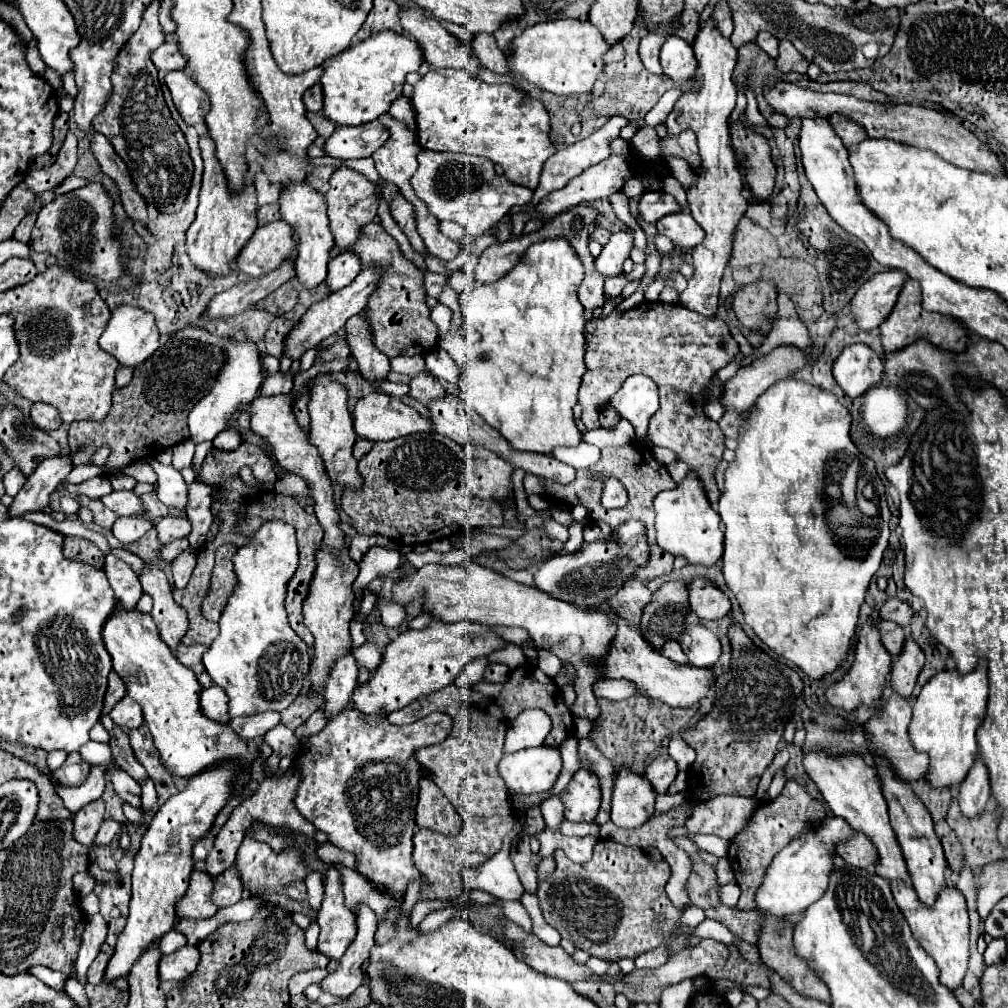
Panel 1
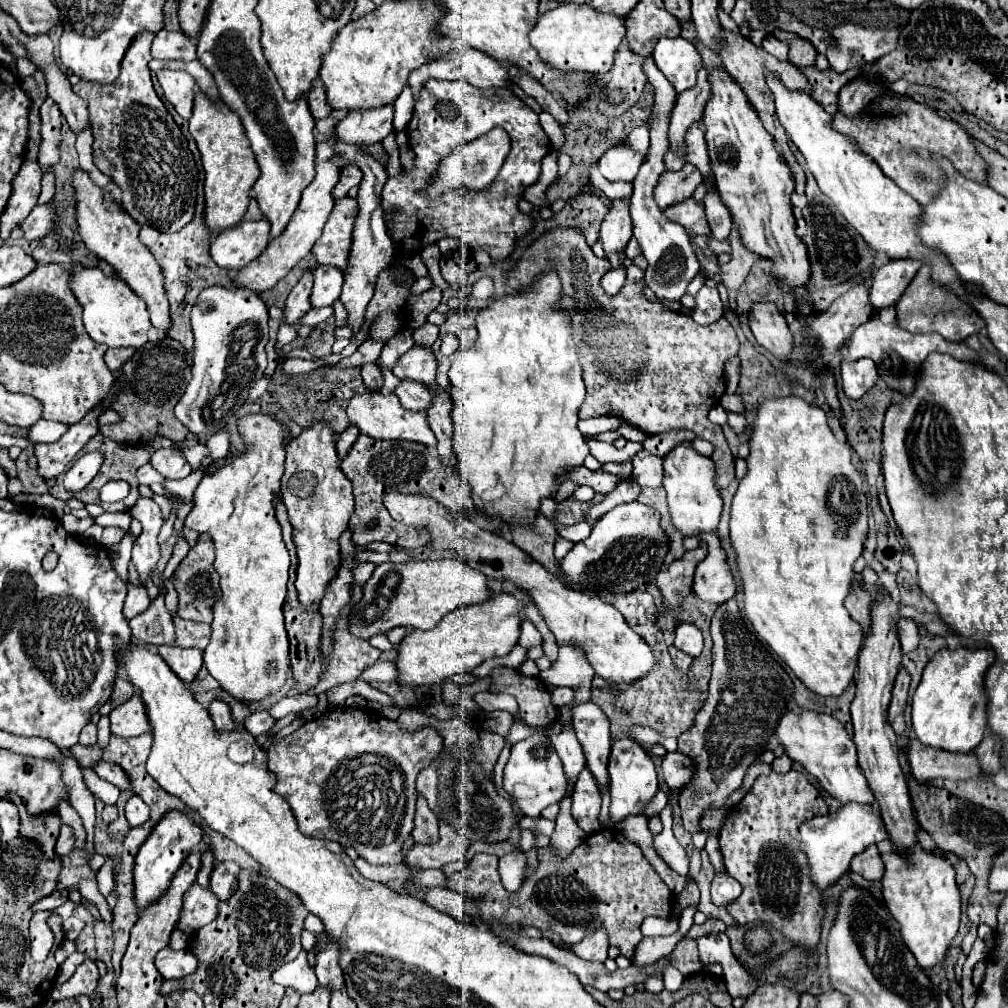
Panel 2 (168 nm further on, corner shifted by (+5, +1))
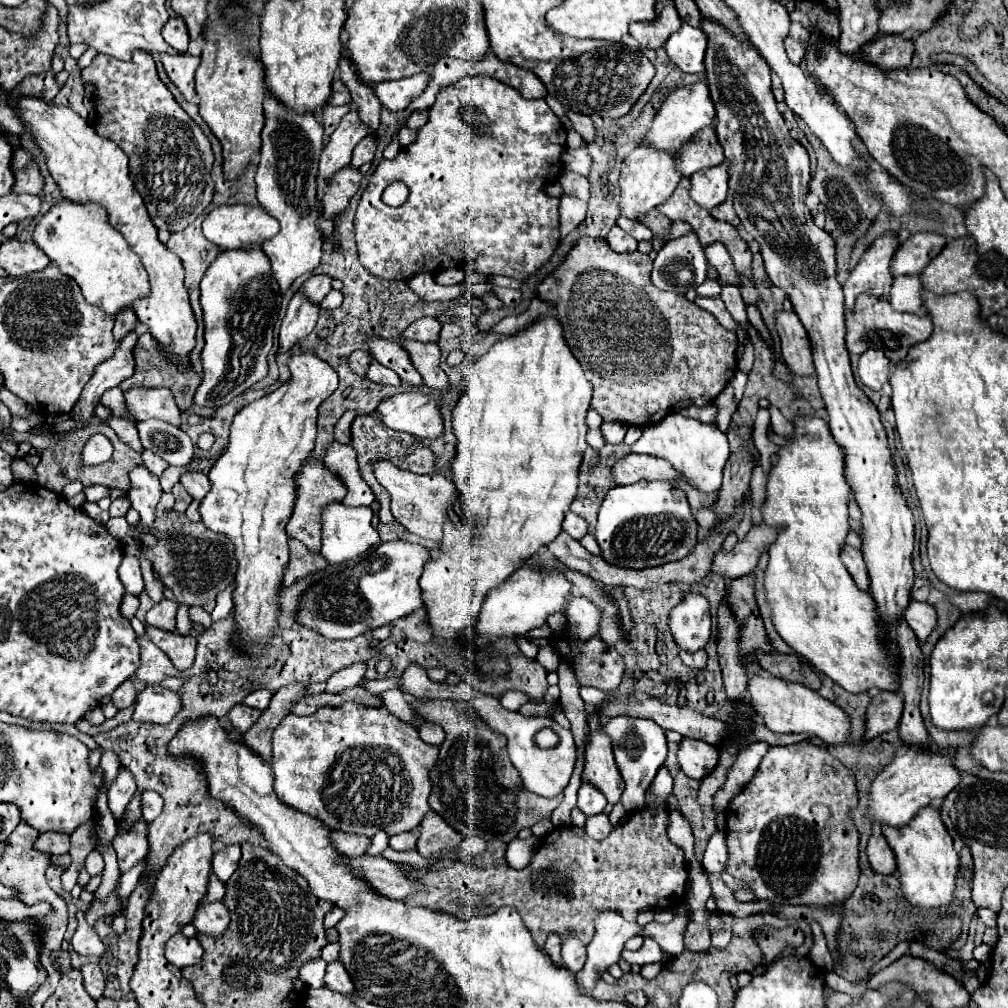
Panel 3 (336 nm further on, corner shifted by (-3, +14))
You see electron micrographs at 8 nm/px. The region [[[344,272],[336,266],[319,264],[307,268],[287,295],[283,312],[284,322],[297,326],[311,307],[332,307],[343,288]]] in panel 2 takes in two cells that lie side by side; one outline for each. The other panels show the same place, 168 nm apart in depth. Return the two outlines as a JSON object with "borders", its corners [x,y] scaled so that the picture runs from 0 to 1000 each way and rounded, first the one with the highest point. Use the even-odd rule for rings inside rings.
{"borders":[[[[313,263],[308,292],[309,303],[313,306],[329,305],[337,296],[341,274],[341,270],[334,267],[333,264]]],[[[313,265],[305,266],[300,271],[300,275],[285,293],[281,310],[283,311],[282,319],[295,323],[297,317],[309,305],[308,292],[312,281]]]]}

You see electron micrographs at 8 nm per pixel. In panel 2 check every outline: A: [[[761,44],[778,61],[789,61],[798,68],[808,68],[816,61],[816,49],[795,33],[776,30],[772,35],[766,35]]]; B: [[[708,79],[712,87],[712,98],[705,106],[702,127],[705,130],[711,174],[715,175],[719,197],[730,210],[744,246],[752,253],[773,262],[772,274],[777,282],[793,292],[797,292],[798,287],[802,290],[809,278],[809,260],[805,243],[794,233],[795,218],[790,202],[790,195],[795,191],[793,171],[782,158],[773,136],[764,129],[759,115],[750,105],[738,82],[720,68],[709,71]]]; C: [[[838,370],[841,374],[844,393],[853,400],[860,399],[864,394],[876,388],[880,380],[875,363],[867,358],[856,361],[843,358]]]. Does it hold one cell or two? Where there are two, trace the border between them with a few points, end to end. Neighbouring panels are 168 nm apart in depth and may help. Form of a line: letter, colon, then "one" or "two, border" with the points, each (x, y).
A: two, border (772, 34), (787, 45), (788, 60)
B: one
C: one

